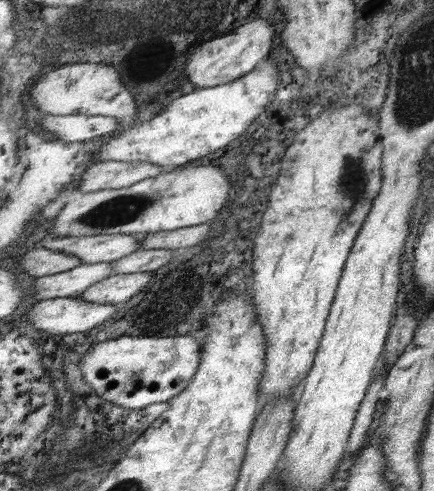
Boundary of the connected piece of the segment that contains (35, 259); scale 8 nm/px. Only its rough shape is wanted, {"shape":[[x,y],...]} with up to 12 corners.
{"shape":[[36,246],[18,258],[30,277],[62,274],[83,262]]}

